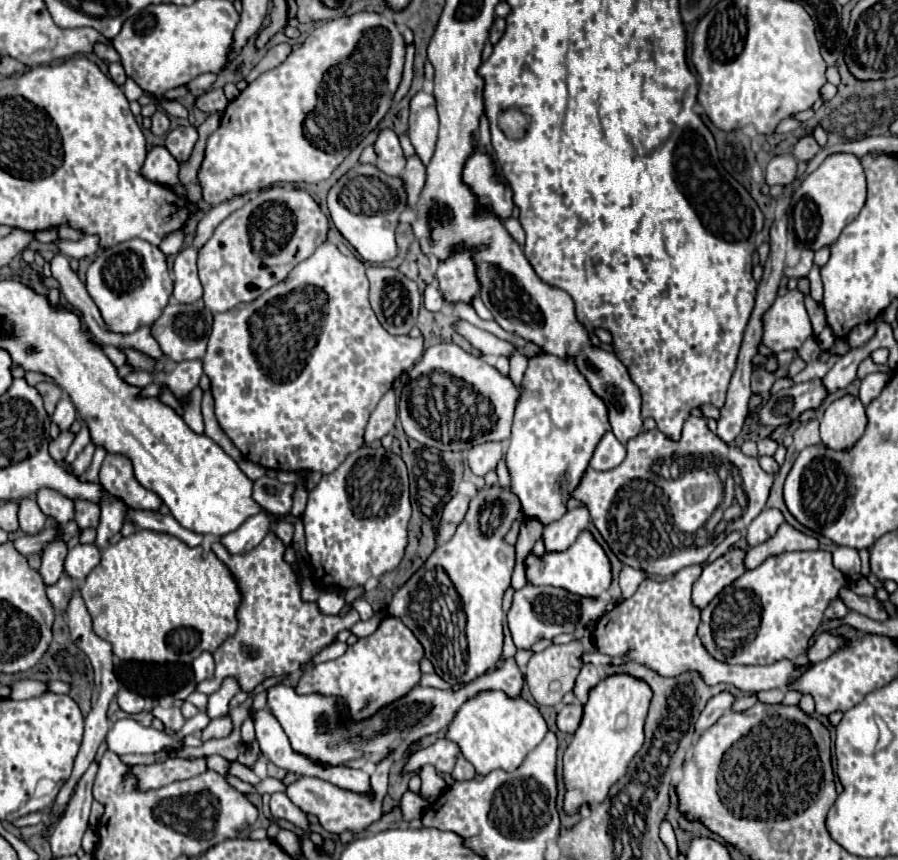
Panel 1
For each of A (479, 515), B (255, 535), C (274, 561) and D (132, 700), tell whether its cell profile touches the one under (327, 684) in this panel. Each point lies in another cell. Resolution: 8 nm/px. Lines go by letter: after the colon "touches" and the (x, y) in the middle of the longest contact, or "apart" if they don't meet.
A: touches (410, 630)
B: apart
C: touches (301, 674)
D: apart

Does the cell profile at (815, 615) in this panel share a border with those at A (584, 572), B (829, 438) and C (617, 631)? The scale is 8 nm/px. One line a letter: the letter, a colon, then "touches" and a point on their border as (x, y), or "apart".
A: apart
B: apart
C: touches (729, 662)

